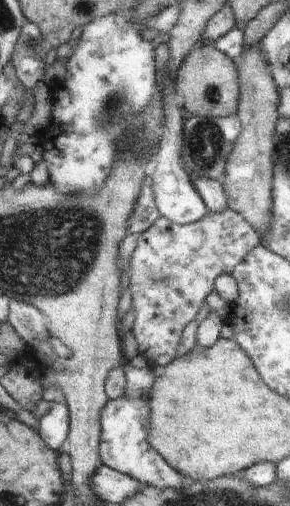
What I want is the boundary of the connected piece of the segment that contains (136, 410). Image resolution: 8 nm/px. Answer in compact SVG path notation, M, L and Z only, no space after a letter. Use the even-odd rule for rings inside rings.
M145 397L141 399L108 399L101 409L99 452L101 462L117 472L138 480L143 485L151 485L159 490L180 489L188 481L149 444L150 406Z

